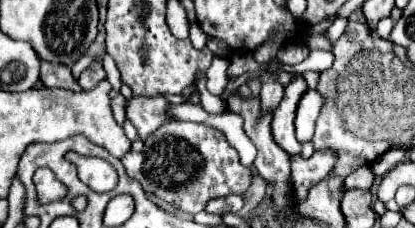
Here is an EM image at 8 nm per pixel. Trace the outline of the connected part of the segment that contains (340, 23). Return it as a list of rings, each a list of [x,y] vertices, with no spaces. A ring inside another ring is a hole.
[[[337,16],[335,18],[335,22],[329,26],[329,30],[327,30],[327,34],[329,34],[329,40],[331,42],[335,42],[341,34],[343,34],[343,30],[345,30],[345,26],[347,26],[347,18],[343,18],[343,16]]]

